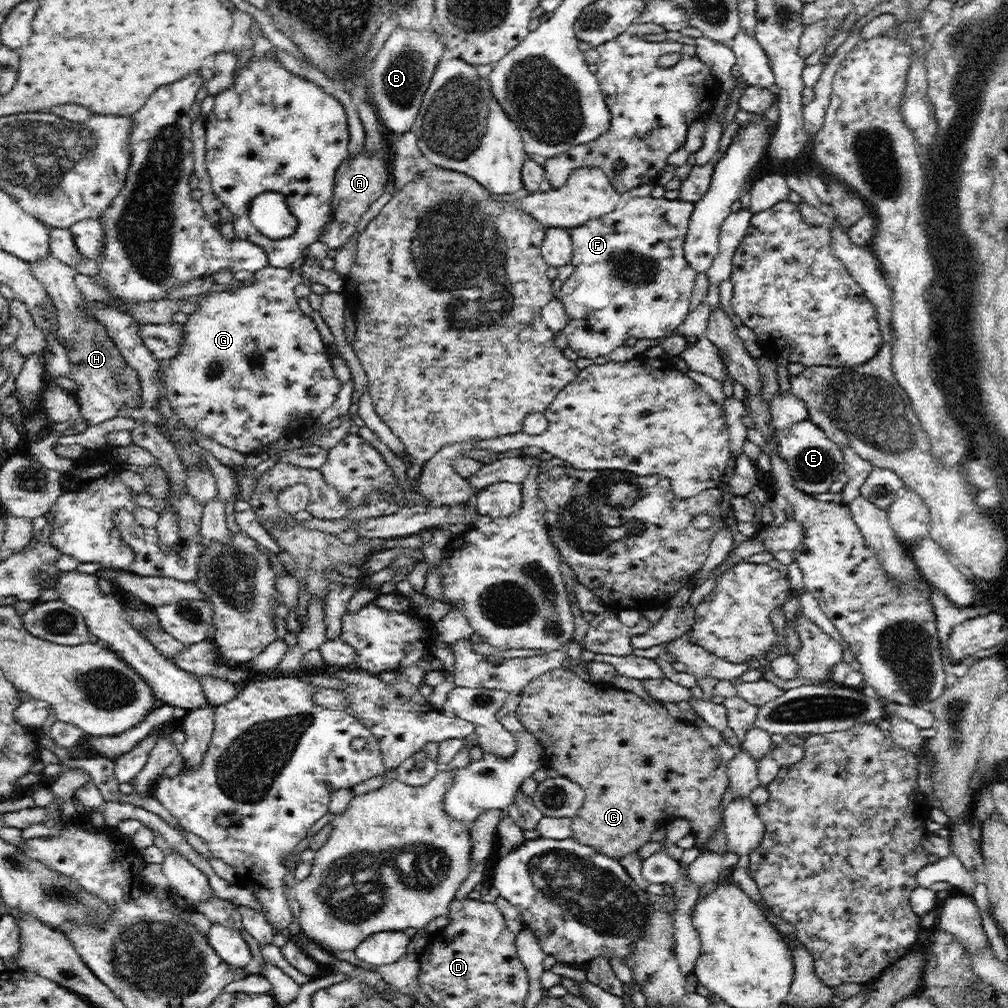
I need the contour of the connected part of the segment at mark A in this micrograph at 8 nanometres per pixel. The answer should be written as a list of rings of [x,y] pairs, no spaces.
[[[362,152],[356,158],[347,158],[342,162],[335,178],[332,220],[321,233],[320,242],[326,244],[328,248],[337,249],[350,238],[362,214],[383,196],[385,187],[390,185],[390,176],[386,174],[386,170],[386,155],[370,159]]]

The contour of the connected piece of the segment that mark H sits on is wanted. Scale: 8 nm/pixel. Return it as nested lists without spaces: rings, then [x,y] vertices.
[[[53,256],[31,267],[34,276],[45,284],[55,307],[57,335],[70,363],[66,377],[78,386],[73,394],[84,419],[90,425],[98,425],[118,417],[124,408],[142,408],[142,381],[138,371],[126,360],[106,325],[89,312],[88,301],[76,281],[76,268],[62,264]]]

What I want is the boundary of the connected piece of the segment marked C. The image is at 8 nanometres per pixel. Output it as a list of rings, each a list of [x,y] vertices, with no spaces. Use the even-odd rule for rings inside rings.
[[[560,666],[554,670],[548,670],[532,680],[522,688],[522,696],[517,708],[514,710],[515,716],[520,720],[522,726],[533,737],[538,739],[543,748],[542,760],[543,766],[546,768],[554,768],[562,773],[562,777],[569,778],[577,782],[585,790],[585,799],[582,808],[571,818],[571,837],[575,841],[586,846],[593,846],[602,854],[610,855],[612,858],[619,859],[620,856],[638,850],[646,842],[650,841],[650,834],[657,823],[667,824],[675,818],[685,818],[690,823],[691,833],[695,838],[695,846],[700,849],[700,855],[705,855],[711,852],[709,842],[720,832],[723,824],[723,806],[724,795],[728,792],[728,775],[727,765],[725,765],[720,756],[718,748],[712,748],[701,735],[701,729],[695,726],[692,722],[681,720],[674,720],[668,713],[666,706],[662,701],[646,702],[644,698],[635,695],[632,692],[621,692],[610,690],[603,691],[598,688],[598,682],[588,683],[584,682],[570,671]]]

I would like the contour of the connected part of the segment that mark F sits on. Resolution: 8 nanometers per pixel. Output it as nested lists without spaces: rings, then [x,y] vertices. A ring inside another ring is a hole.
[[[652,195],[642,198],[631,198],[622,206],[618,206],[614,212],[599,218],[600,220],[590,220],[588,224],[572,230],[573,255],[570,263],[574,265],[574,273],[563,282],[555,298],[562,302],[568,313],[568,326],[563,332],[567,336],[567,347],[570,350],[574,350],[578,357],[587,357],[594,360],[598,356],[608,355],[610,352],[614,352],[616,348],[620,348],[630,336],[638,338],[638,340],[642,338],[663,338],[672,333],[674,329],[677,329],[685,321],[686,315],[690,312],[690,297],[692,296],[694,280],[696,280],[696,275],[699,273],[688,262],[685,253],[685,240],[694,209],[695,202],[686,202],[680,199],[672,200],[666,199],[666,197],[659,199],[652,197]]]

